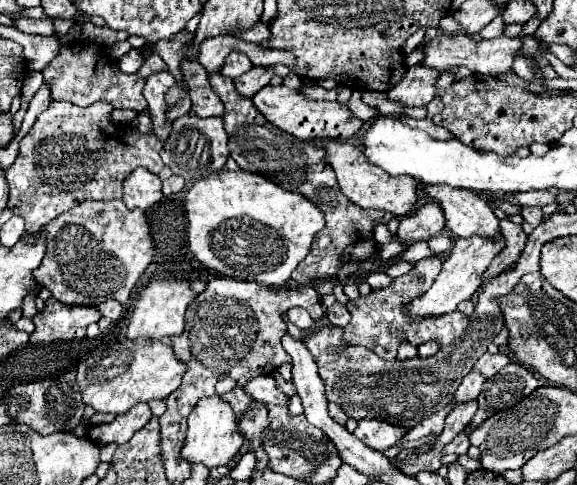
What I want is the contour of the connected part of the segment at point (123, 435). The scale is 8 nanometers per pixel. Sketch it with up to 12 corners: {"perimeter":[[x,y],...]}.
{"perimeter":[[136,404],[110,424],[92,426],[98,446],[126,444],[150,418],[148,404]]}

